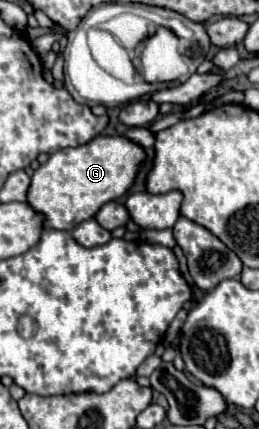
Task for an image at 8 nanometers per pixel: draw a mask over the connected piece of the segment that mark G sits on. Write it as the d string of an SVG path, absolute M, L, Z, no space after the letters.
M97 135L85 145L61 149L35 171L27 203L45 215L45 227L73 231L81 221L95 217L107 201L131 189L145 157L145 149L123 135Z

